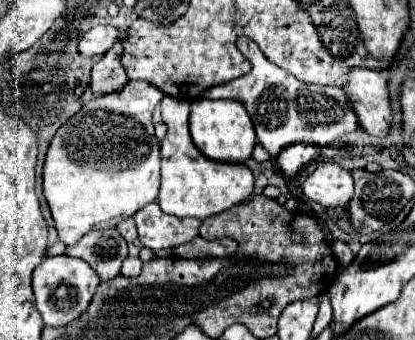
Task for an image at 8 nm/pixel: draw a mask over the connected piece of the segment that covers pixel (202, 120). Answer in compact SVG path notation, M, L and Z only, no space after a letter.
M198 99L192 103L190 113L190 135L198 151L212 159L224 163L244 163L252 157L252 149L258 143L254 135L254 125L238 101L212 101L212 99Z

